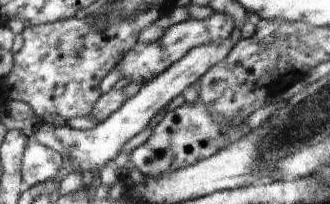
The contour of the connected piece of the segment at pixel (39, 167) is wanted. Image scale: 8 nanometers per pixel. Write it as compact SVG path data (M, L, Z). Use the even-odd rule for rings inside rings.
M35 135L28 138L22 159L24 188L52 180L58 169L64 165L60 153L41 145Z

